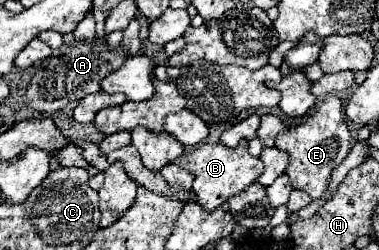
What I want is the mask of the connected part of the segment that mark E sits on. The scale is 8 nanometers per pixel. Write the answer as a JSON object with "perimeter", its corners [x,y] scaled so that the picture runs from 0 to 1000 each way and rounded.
{"perimeter":[[[863,380],[842,436],[805,476],[805,492],[773,500],[752,532],[731,540],[726,588],[736,604],[763,612],[763,660],[752,692],[763,700],[773,756],[794,756],[815,772],[826,796],[847,788],[863,756],[879,676],[900,660],[900,644],[916,628],[926,596],[926,524],[916,500],[900,396],[884,380]]]}

